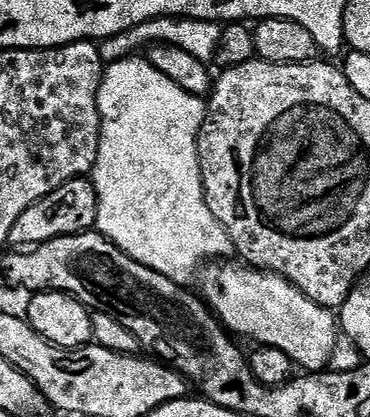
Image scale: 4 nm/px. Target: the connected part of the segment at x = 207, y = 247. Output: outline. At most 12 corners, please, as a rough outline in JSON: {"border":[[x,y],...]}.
{"border":[[146,58],[96,101],[95,231],[181,286],[232,242],[205,101]]}

